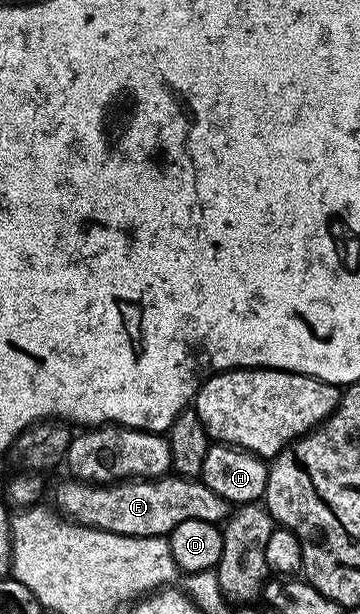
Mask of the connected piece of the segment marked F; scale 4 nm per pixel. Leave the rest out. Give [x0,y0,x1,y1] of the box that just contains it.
[54,473,232,537]

